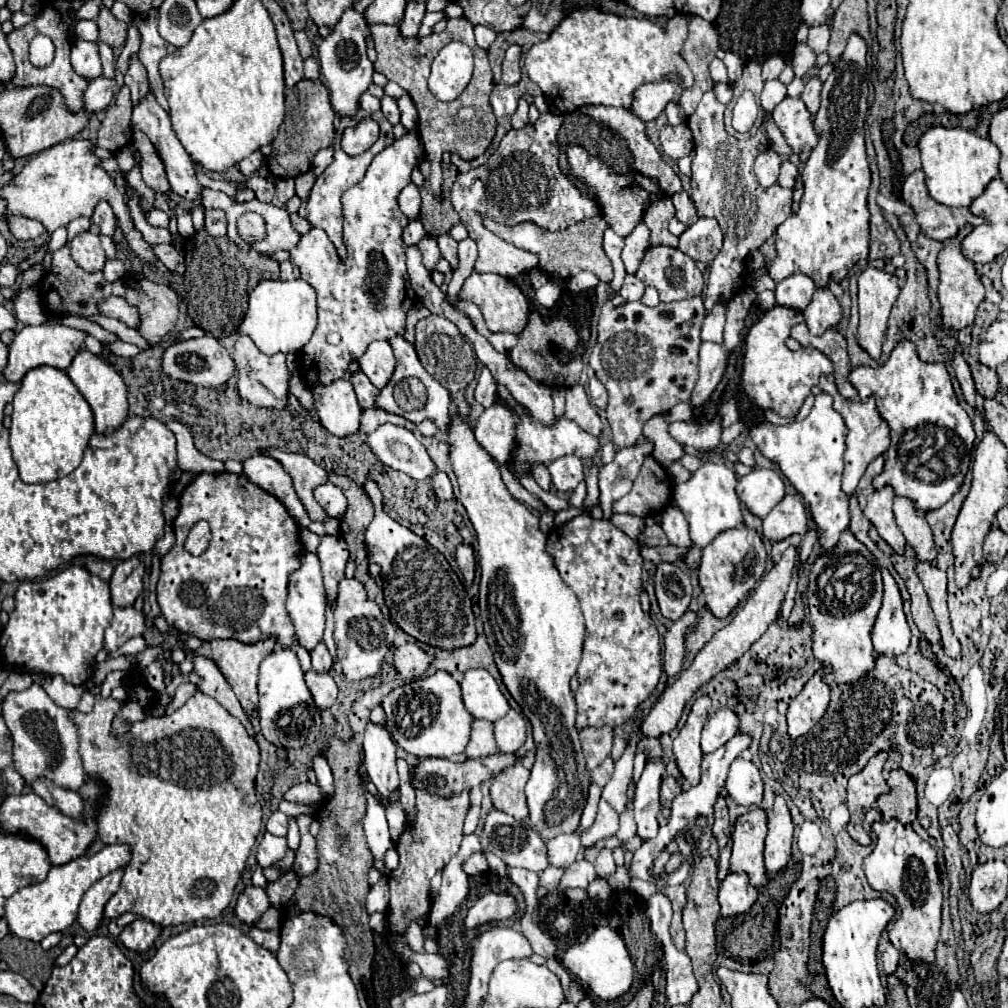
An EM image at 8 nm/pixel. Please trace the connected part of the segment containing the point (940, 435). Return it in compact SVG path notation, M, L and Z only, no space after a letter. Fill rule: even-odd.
M903 340L897 344L897 348L891 352L891 358L881 368L859 366L849 374L849 382L855 386L861 400L867 400L869 396L875 398L877 412L889 424L889 430L891 430L891 446L885 452L885 468L873 480L875 490L881 490L883 486L891 486L897 496L911 498L915 502L915 508L921 512L941 508L945 502L949 502L951 496L963 484L963 478L967 474L975 432L973 432L971 418L955 398L945 364L921 362L917 356L915 344L909 340Z

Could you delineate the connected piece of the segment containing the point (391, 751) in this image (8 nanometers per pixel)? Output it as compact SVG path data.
M367 724L363 734L365 768L369 780L375 784L383 806L389 806L391 794L399 790L399 776L395 766L395 742L385 726Z

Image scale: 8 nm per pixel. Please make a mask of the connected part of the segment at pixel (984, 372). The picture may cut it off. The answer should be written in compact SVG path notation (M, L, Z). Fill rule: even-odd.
M971 360L969 362L969 368L971 368L971 376L973 376L973 382L975 382L975 388L977 392L983 396L983 398L993 398L997 388L999 388L999 380L997 380L997 372L979 364L977 360Z

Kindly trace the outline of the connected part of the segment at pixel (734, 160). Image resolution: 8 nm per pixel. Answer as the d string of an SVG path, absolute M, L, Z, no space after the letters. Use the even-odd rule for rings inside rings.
M707 92L703 98L701 98L701 102L699 102L699 106L697 106L697 110L689 116L689 128L691 128L691 132L693 132L693 142L695 142L695 152L697 152L697 156L695 156L695 160L693 160L693 164L691 164L691 170L693 170L693 174L691 174L691 202L695 204L695 208L697 208L697 214L701 216L701 218L715 218L717 222L719 222L719 226L721 226L721 230L723 230L723 248L721 248L721 252L715 256L715 260L711 262L711 266L709 266L709 282L707 282L707 290L705 290L705 298L703 298L703 302L705 302L705 312L709 314L711 310L713 310L713 306L715 306L715 302L723 302L723 304L727 304L741 288L745 288L745 276L747 276L747 256L753 252L753 250L757 250L767 238L771 238L773 234L775 234L775 230L777 230L777 226L781 224L781 222L785 222L789 216L791 216L791 190L787 190L787 188L781 188L781 186L771 186L771 188L763 188L763 186L759 186L757 184L757 180L755 180L755 174L753 174L753 162L755 162L755 158L757 158L757 154L759 152L763 152L765 148L769 148L769 140L767 140L767 136L760 130L754 128L755 122L753 122L753 126L751 126L751 130L749 132L737 132L739 133L739 139L733 138L733 136L729 136L727 132L725 132L725 128L723 128L723 110L725 110L725 106L721 104L721 102L717 102L715 100L715 96L713 96L713 92Z

